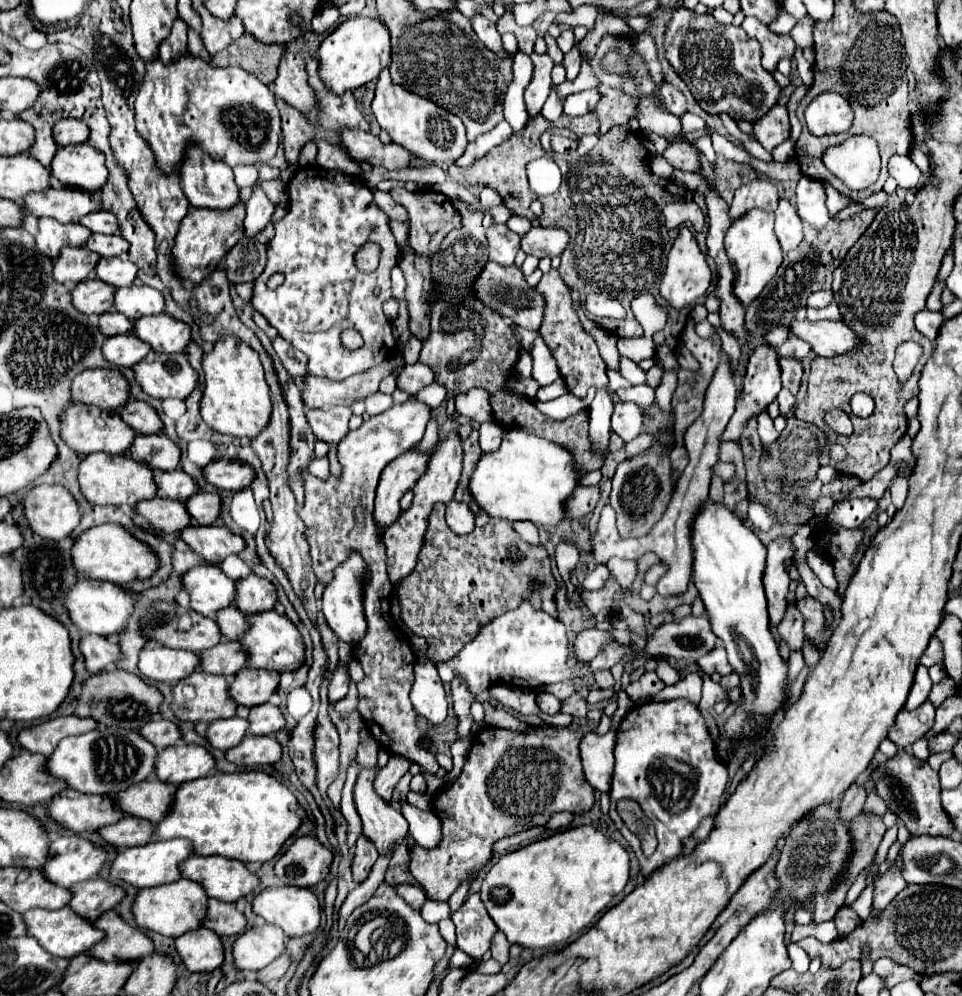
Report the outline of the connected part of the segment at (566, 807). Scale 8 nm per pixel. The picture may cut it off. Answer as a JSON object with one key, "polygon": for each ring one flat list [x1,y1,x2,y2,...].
{"polygon":[[603,714,597,729,589,725,579,727,579,729,537,725,521,733,513,729,497,729,497,727,483,727,477,731,459,779,449,789,437,793,437,797,433,799,433,809,443,821,441,845,429,851,419,845,411,849,411,865,409,865,411,875,427,891,429,899,447,901,449,895,457,889,457,885,465,879,469,871,479,871,489,861,491,845,495,841,507,835,515,835,519,831,531,829,531,827,545,825,549,817,557,811,585,813,595,805,595,789,585,779,581,755,579,755,581,739,591,731,605,735,607,731,611,731,611,719]]}

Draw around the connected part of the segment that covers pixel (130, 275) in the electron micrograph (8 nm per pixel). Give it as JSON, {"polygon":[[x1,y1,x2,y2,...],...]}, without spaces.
{"polygon":[[113,257,113,259,101,259,95,273,97,279,111,283,115,287,131,287,137,277,137,267,129,259]]}

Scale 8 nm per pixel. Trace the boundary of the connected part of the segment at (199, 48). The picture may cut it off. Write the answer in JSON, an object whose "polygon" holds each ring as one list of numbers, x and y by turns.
{"polygon":[[188,27,188,29,188,48,190,54,200,57,206,62,210,63,212,57,206,51,200,36,197,35,190,27]]}

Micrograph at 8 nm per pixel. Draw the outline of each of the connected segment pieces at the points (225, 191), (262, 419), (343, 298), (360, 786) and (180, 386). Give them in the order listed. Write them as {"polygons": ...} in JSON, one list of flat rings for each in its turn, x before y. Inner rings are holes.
{"polygons":[[[197,143,187,145,185,157,181,161,181,187,185,197,193,207,207,207,207,209,229,209,239,199,239,187,233,181,233,171,227,163,221,163,213,159,209,153,205,153]],[[235,337,219,339,213,351,203,357,203,373,205,391,201,399,201,417,213,431,253,439,267,429,271,419,269,387,265,383,259,357,251,347]],[[299,167,287,183,287,193,289,213,275,223,275,237,269,241,267,251,269,261,259,279,255,279,251,305,279,331,283,339,287,339,295,349,307,355,311,375,327,377,331,381,343,381,391,359,397,351,393,327,383,315,381,305,391,299,391,269,399,261,399,245,395,243,395,237,389,229,389,217,373,203,373,195,361,177,347,175,337,169],[369,241,375,241,381,247,381,259,379,267,373,273,363,273,355,265,355,253],[273,273,285,273,285,283,277,289,267,287,267,279],[373,287,381,287,379,297,373,297],[349,327,361,331,365,341,361,349,349,351,341,345,339,333]],[[361,767,353,797,357,813,363,821,363,835,367,835,375,843,379,853,389,853,391,847,397,847,403,841,407,833,407,821,399,811,395,811,375,793,375,775,375,769]],[[151,351,151,355,139,361,133,371,141,389,157,399,187,399,199,383,199,373,191,367,187,353,167,355]]]}

